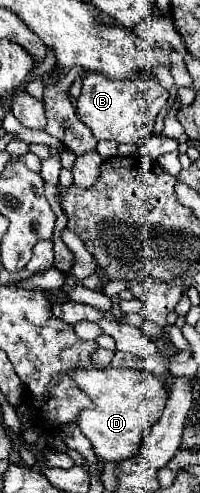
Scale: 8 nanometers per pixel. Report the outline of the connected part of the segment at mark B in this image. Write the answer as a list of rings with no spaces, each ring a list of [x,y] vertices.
[[[88,72],[82,94],[76,100],[78,118],[92,130],[98,140],[116,140],[118,144],[136,144],[154,130],[154,120],[170,94],[160,86],[154,72],[142,72],[132,80],[112,80],[104,74]]]

